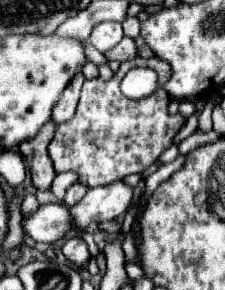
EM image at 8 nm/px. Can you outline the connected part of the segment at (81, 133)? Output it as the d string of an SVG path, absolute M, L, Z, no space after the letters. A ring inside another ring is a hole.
M133 58L129 62L123 62L119 66L119 70L115 72L115 76L111 80L101 80L101 78L93 78L93 80L85 80L83 88L81 88L81 98L77 104L77 110L73 114L71 120L63 122L57 130L55 136L49 144L49 154L51 160L55 164L57 172L77 172L79 174L79 182L95 188L95 186L105 186L111 182L117 182L129 174L141 174L145 168L149 168L163 150L167 150L173 144L173 136L177 134L177 130L183 126L183 116L169 116L167 106L169 106L169 94L165 92L165 82L171 76L171 70L167 66L167 62L159 62L159 58ZM137 66L145 66L145 68L153 68L159 76L159 86L157 90L141 100L131 100L127 96L123 96L123 92L119 90L119 84L123 80L123 76Z

